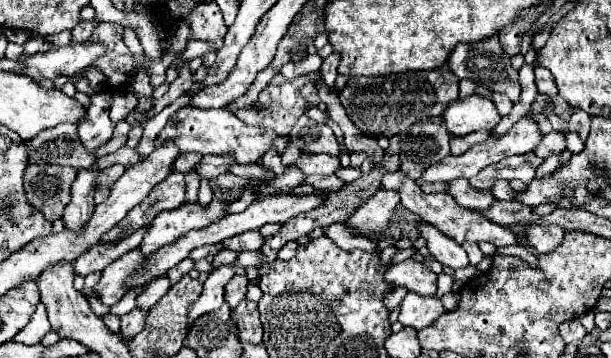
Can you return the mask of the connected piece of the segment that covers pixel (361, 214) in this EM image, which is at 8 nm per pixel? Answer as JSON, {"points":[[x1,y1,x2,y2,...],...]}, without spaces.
{"points":[[381,188,363,206,359,206,345,224,355,226,363,236,371,238,371,234,381,234,397,204,399,204,399,192]]}

